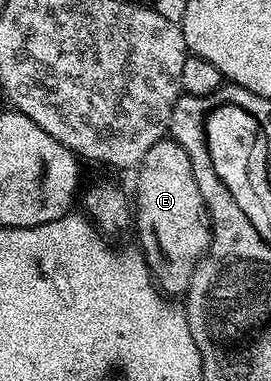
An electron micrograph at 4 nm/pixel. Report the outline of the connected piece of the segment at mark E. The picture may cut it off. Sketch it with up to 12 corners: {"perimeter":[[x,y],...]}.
{"perimeter":[[187,152],[136,167],[135,230],[154,283],[189,287],[213,240]]}

